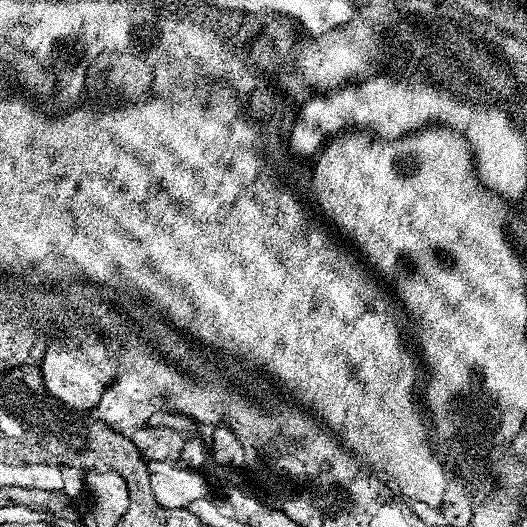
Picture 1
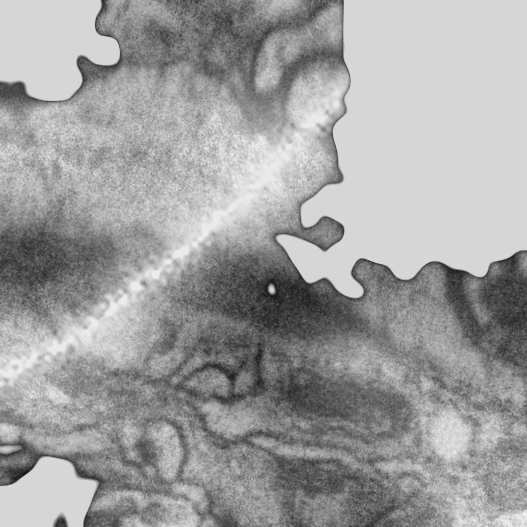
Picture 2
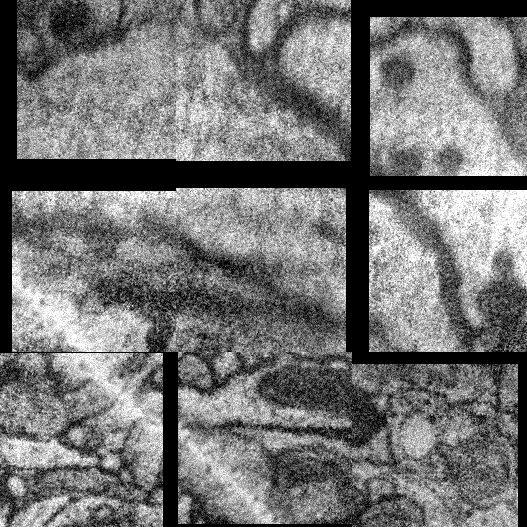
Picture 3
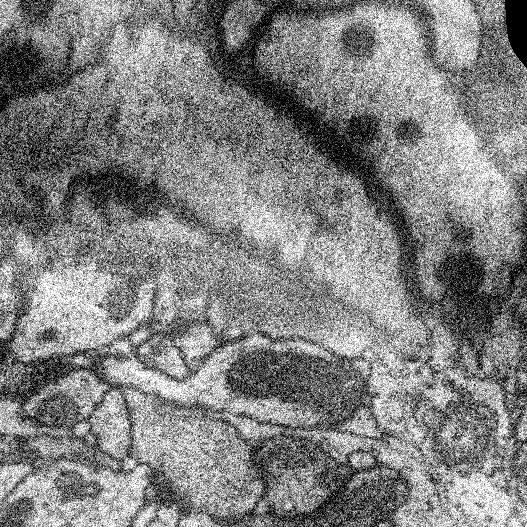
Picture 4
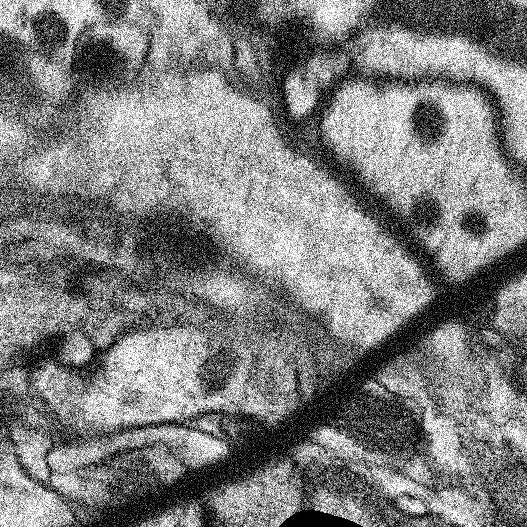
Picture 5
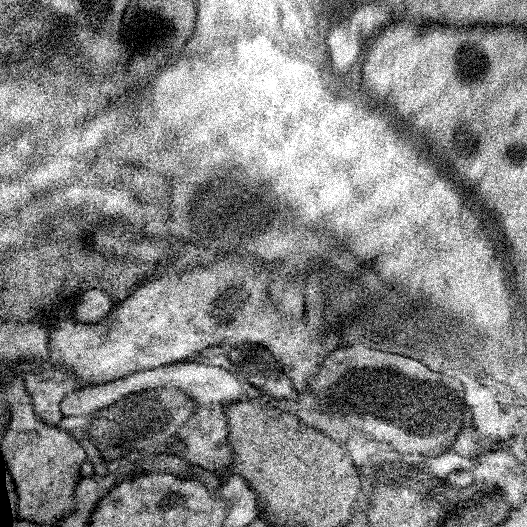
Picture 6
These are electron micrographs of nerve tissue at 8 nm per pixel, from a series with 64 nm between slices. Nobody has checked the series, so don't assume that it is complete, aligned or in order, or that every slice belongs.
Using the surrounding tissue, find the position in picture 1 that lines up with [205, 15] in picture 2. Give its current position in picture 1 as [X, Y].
[254, 67]

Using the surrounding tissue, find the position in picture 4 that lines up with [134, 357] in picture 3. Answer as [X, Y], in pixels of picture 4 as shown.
[119, 335]

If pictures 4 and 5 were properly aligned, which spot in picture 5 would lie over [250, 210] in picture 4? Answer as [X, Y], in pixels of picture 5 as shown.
[303, 279]

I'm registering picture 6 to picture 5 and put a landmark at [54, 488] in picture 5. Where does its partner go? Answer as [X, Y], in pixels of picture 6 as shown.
[67, 429]

